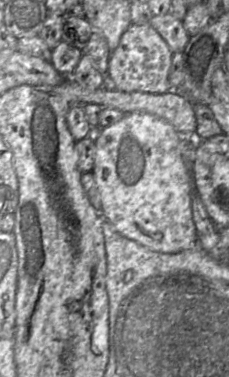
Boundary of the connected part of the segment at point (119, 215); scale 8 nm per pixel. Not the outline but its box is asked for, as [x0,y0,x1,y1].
[91,112,197,253]

